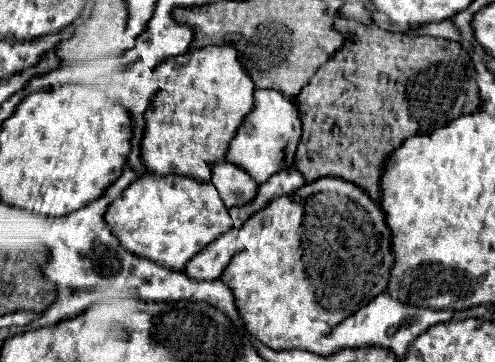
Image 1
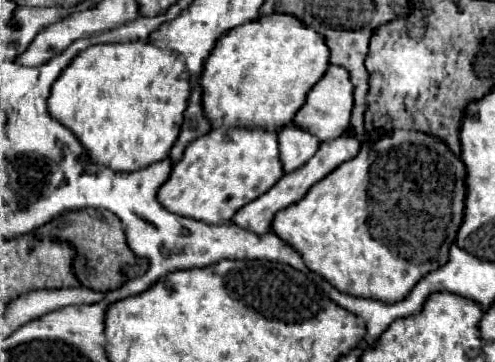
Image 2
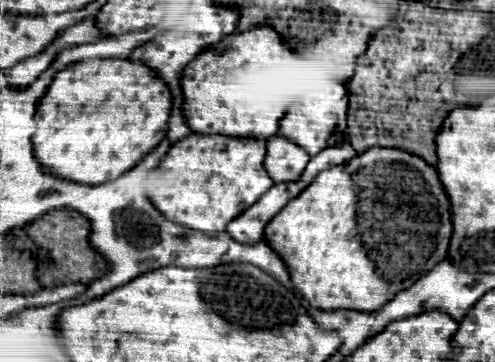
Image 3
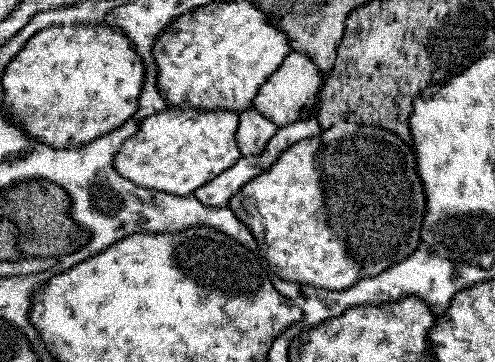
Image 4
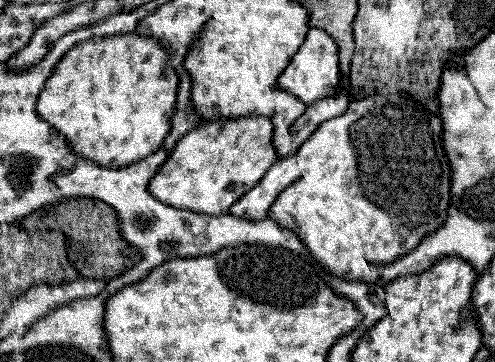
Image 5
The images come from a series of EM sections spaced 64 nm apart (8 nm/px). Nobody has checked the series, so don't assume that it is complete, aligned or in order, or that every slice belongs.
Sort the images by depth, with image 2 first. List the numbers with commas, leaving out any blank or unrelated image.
2, 5, 4, 3, 1

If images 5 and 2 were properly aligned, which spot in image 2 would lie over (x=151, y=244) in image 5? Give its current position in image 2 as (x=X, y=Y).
(x=148, y=256)

